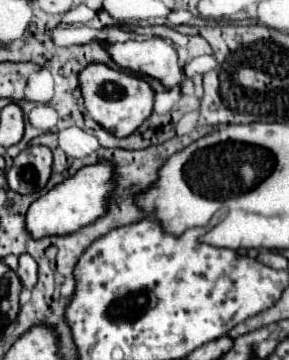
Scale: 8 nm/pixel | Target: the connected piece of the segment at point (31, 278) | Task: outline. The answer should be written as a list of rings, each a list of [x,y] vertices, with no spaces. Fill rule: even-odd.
[[[23,253],[19,255],[19,267],[17,267],[17,275],[21,279],[21,283],[27,287],[27,289],[33,289],[35,283],[37,283],[37,263],[31,255]]]

